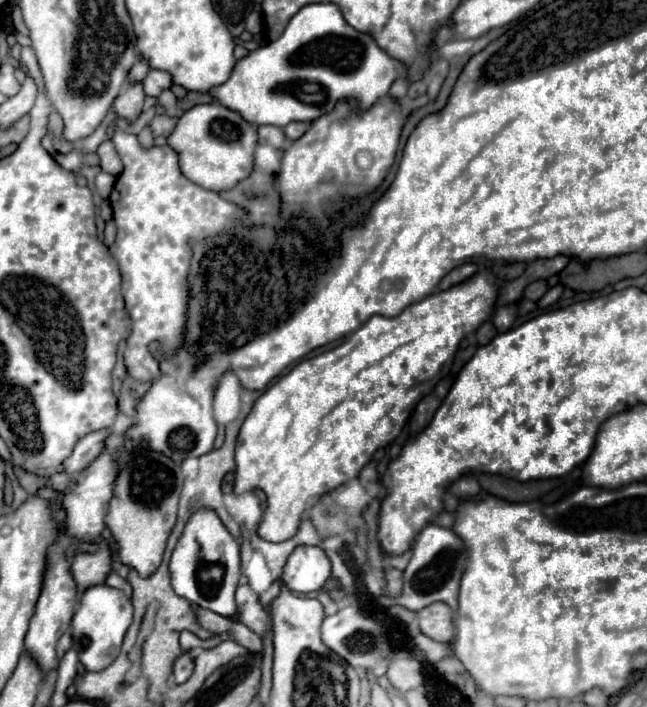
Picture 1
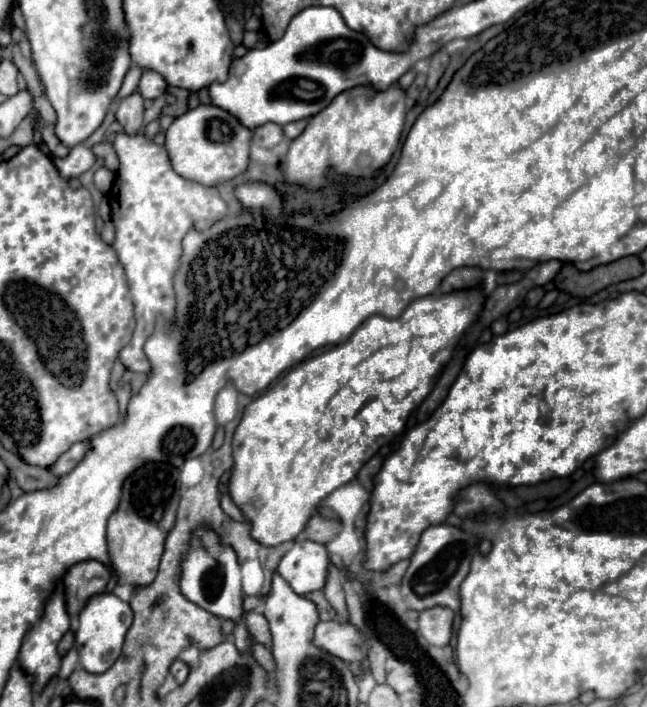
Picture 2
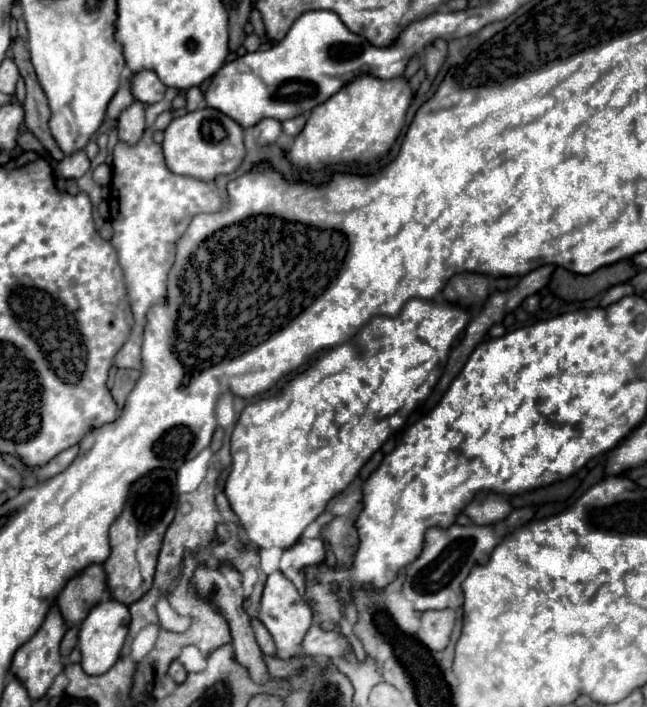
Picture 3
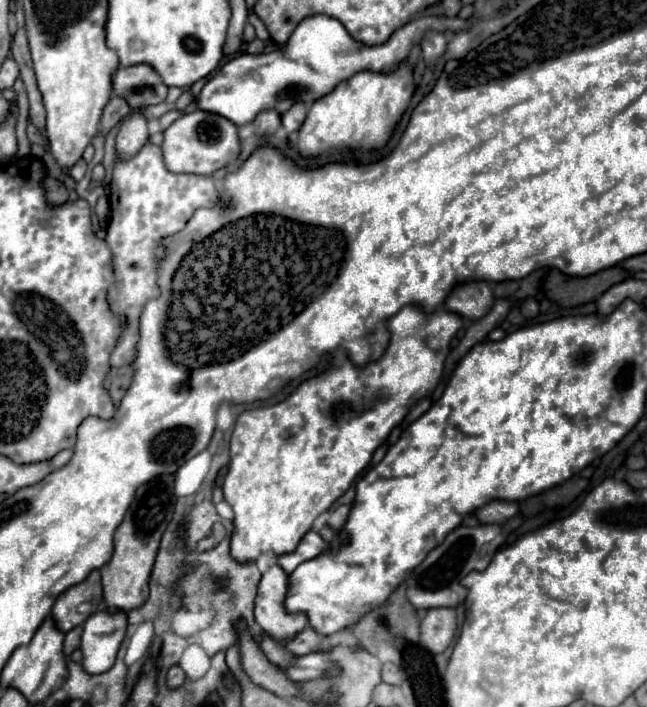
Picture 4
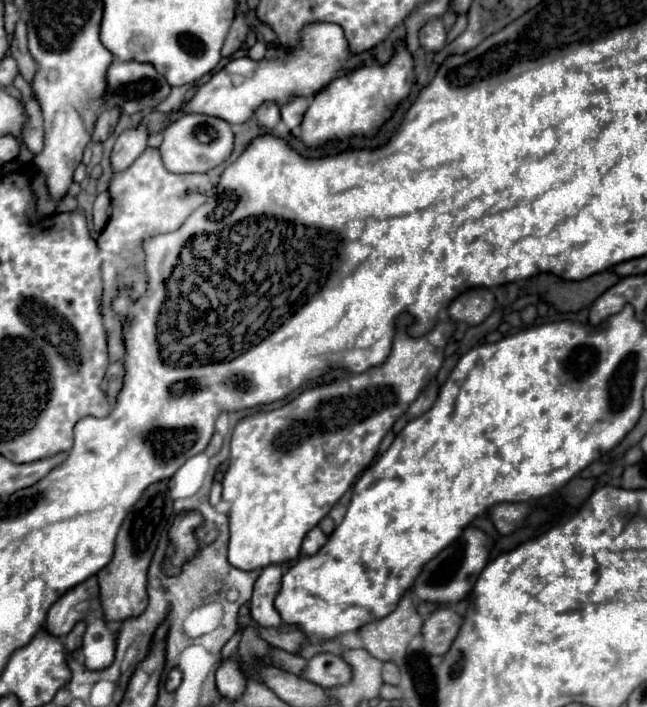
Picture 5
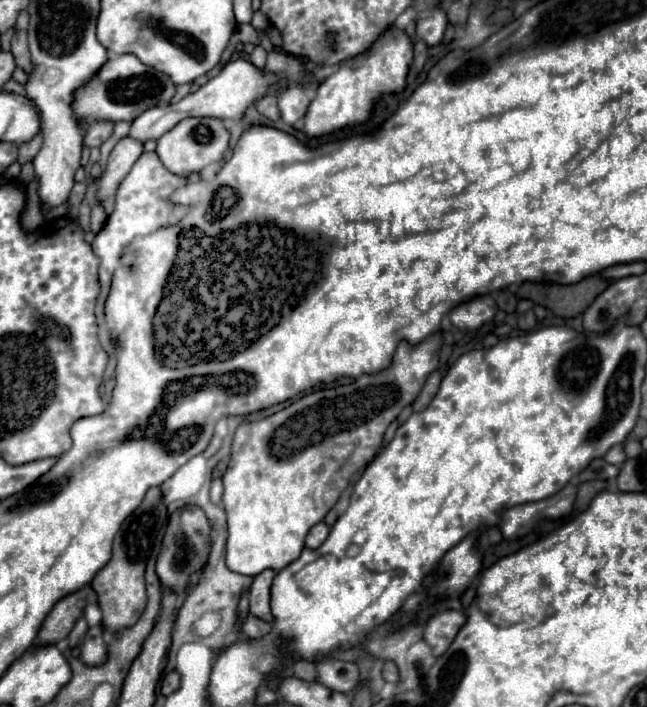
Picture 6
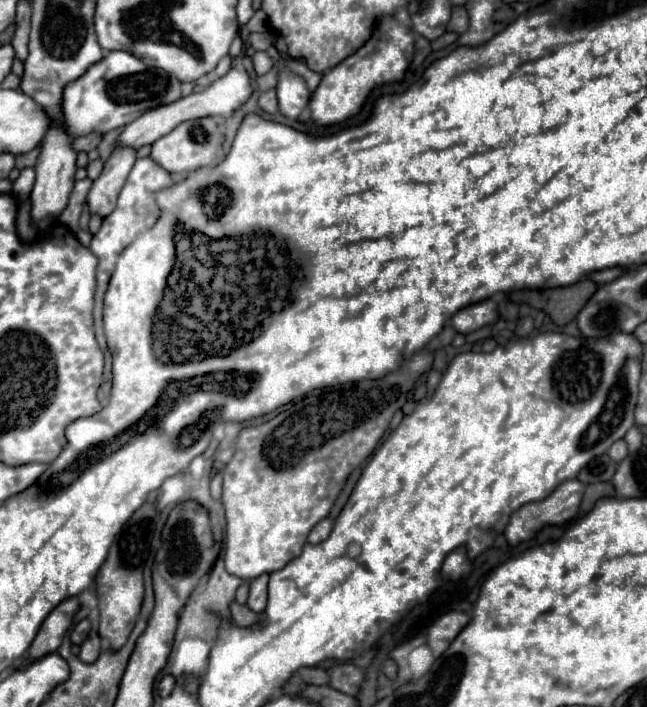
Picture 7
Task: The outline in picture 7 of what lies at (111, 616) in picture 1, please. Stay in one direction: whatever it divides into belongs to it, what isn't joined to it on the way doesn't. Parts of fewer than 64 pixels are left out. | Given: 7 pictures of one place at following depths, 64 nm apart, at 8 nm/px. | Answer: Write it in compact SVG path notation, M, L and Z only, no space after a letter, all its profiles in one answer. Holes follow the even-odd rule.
M92 628L88 638L84 640L84 644L80 648L80 660L92 664L98 660L98 656L100 656L100 636L98 636L98 630Z

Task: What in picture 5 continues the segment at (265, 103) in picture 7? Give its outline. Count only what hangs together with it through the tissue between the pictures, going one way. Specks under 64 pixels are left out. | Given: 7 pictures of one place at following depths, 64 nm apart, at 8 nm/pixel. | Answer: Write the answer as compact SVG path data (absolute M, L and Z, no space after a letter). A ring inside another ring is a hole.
M268 102L268 104L262 104L258 110L256 110L256 122L264 128L274 128L278 122L280 122L280 110L276 104Z

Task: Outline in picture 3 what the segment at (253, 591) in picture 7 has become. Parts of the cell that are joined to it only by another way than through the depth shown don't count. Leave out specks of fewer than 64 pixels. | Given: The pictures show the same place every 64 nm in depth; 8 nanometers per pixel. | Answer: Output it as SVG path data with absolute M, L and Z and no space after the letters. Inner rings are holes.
M272 572L266 580L264 594L262 594L262 604L260 604L260 614L258 618L264 622L264 626L270 630L274 644L276 644L276 656L280 660L290 660L290 658L302 658L302 640L308 632L308 628L314 622L314 614L310 604L296 592L294 584L284 578L282 572Z

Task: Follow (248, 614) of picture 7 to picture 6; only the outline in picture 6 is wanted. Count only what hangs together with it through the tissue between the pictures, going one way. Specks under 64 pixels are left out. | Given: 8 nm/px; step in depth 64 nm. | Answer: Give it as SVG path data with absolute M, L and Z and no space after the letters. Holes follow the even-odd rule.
M248 616L248 620L244 622L244 628L242 628L242 634L246 634L248 638L262 638L270 632L272 632L272 624L268 624L256 616Z

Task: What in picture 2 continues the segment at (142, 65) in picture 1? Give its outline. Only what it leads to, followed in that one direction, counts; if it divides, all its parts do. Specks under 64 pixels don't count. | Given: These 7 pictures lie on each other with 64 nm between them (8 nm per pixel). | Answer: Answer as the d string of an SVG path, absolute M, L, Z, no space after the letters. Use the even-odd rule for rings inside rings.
M130 66L130 70L128 70L128 74L126 74L126 78L124 78L124 84L122 84L116 100L122 100L124 96L128 96L128 94L132 94L132 92L136 90L142 72L144 72L144 70L142 70L140 66Z

